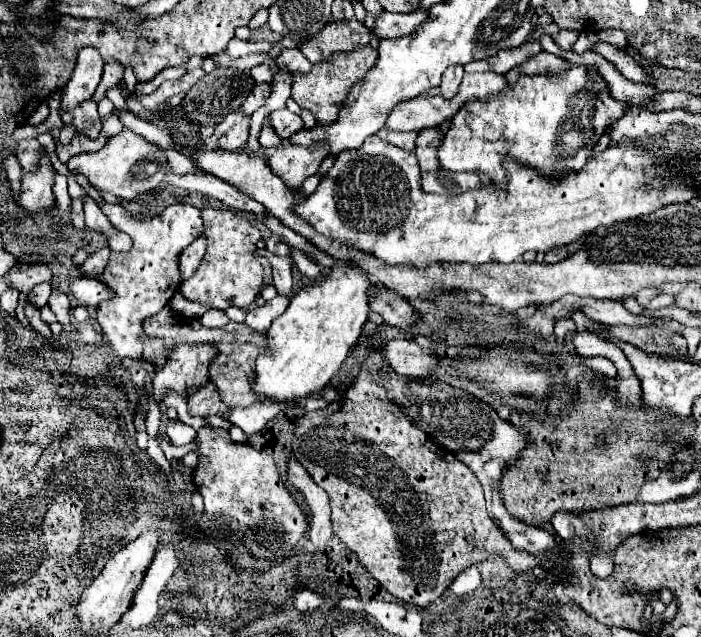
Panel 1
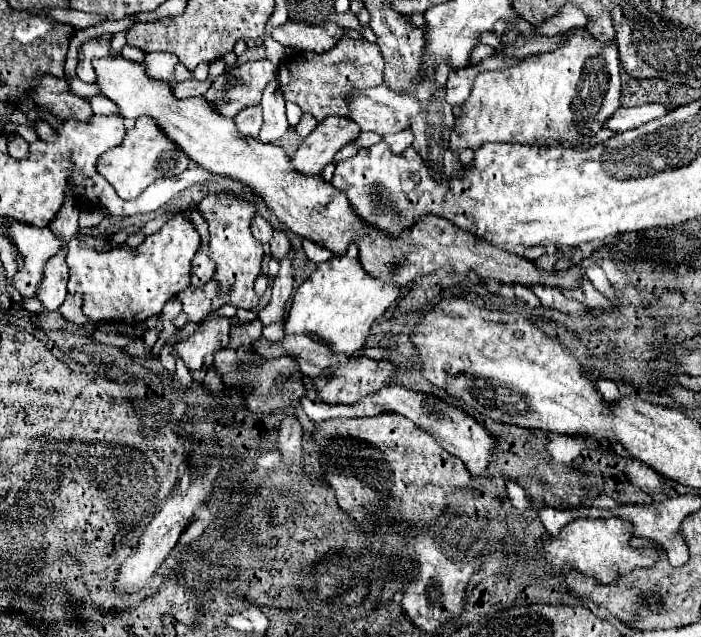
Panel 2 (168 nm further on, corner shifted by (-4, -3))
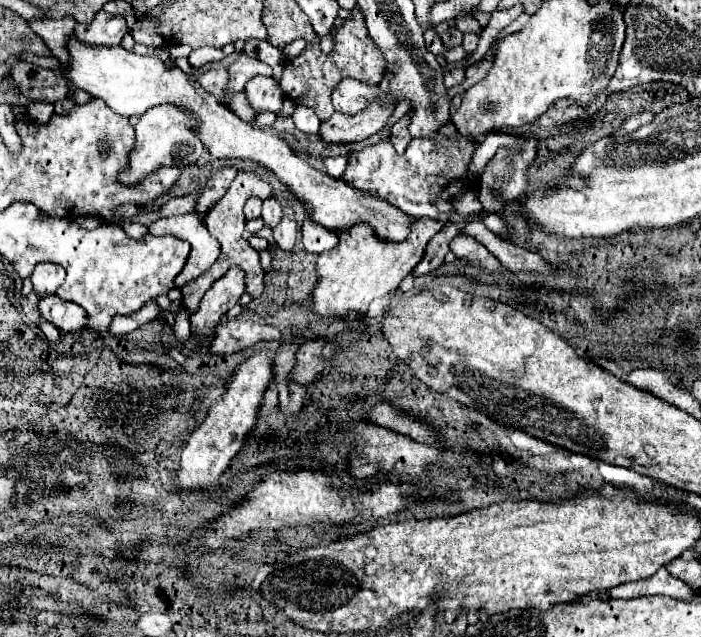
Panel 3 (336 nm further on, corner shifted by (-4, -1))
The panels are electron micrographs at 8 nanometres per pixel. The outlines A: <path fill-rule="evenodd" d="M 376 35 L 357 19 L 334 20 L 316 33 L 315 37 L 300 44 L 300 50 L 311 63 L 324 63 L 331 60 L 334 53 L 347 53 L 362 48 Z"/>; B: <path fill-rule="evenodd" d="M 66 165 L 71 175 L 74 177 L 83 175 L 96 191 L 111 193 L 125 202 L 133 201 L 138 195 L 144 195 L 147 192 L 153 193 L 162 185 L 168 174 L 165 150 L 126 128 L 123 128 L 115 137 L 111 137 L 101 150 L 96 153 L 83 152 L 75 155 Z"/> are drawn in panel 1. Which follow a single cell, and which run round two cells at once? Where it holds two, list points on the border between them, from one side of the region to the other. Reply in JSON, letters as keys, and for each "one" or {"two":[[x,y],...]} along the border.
{"A":"one","B":"one"}

